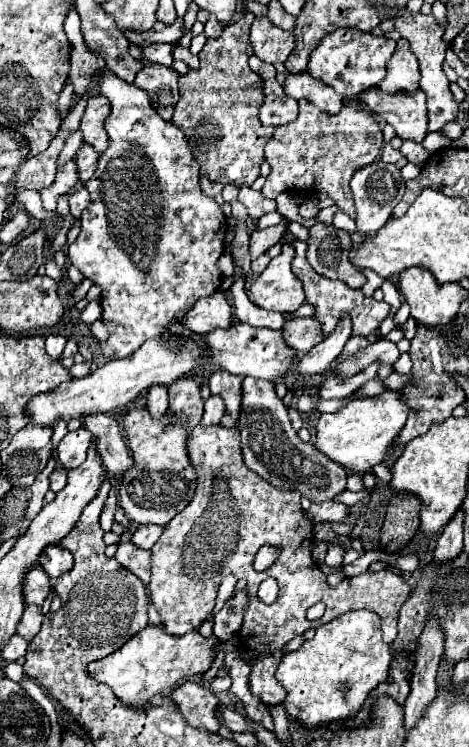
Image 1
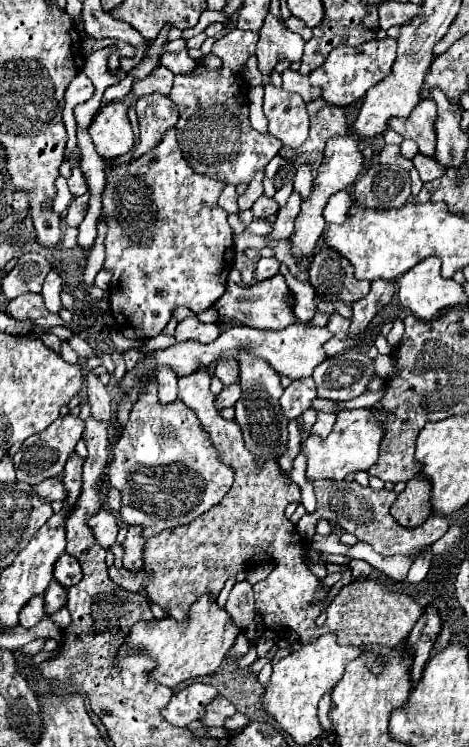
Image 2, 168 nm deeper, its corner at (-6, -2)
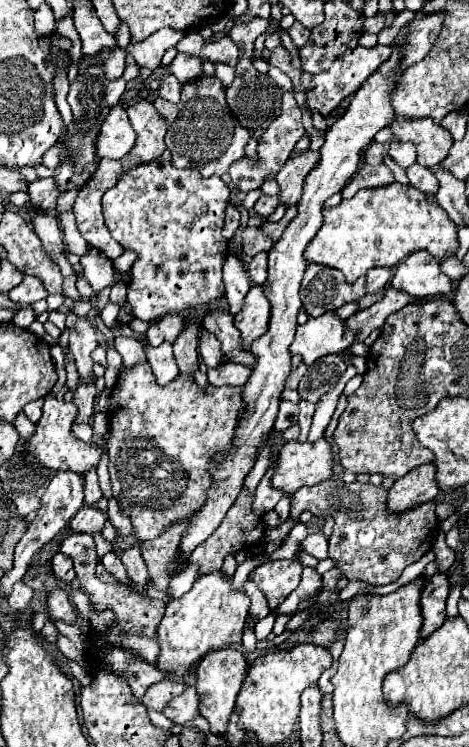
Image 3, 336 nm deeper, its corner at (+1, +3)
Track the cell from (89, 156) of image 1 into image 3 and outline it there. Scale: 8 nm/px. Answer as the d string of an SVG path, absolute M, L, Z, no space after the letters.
M52 177L32 181L28 187L28 195L30 195L30 203L36 211L56 217L56 199L60 197L60 193L56 191L56 183Z

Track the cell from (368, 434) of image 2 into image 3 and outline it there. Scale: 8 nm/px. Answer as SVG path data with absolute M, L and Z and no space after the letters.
M322 437L316 443L288 441L280 449L274 465L272 487L292 495L304 485L314 485L332 477L332 451Z

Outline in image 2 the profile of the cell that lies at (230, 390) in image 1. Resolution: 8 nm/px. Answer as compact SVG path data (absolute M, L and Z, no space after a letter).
M223 360L215 366L215 376L223 382L223 386L239 382L239 364L235 360Z

